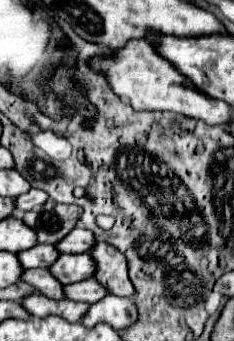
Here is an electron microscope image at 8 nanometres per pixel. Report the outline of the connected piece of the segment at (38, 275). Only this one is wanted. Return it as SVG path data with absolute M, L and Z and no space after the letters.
M25 269L21 273L21 281L29 283L31 287L35 287L45 297L51 297L51 299L63 299L65 297L61 293L63 285L49 273L49 269Z

